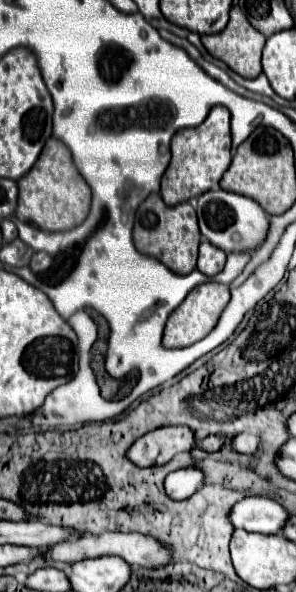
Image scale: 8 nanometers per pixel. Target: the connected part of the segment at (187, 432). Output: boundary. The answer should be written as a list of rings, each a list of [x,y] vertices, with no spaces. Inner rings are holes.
[[[186,425],[162,427],[140,437],[130,449],[130,461],[138,467],[154,467],[168,463],[176,453],[190,451],[196,445],[194,429]]]

